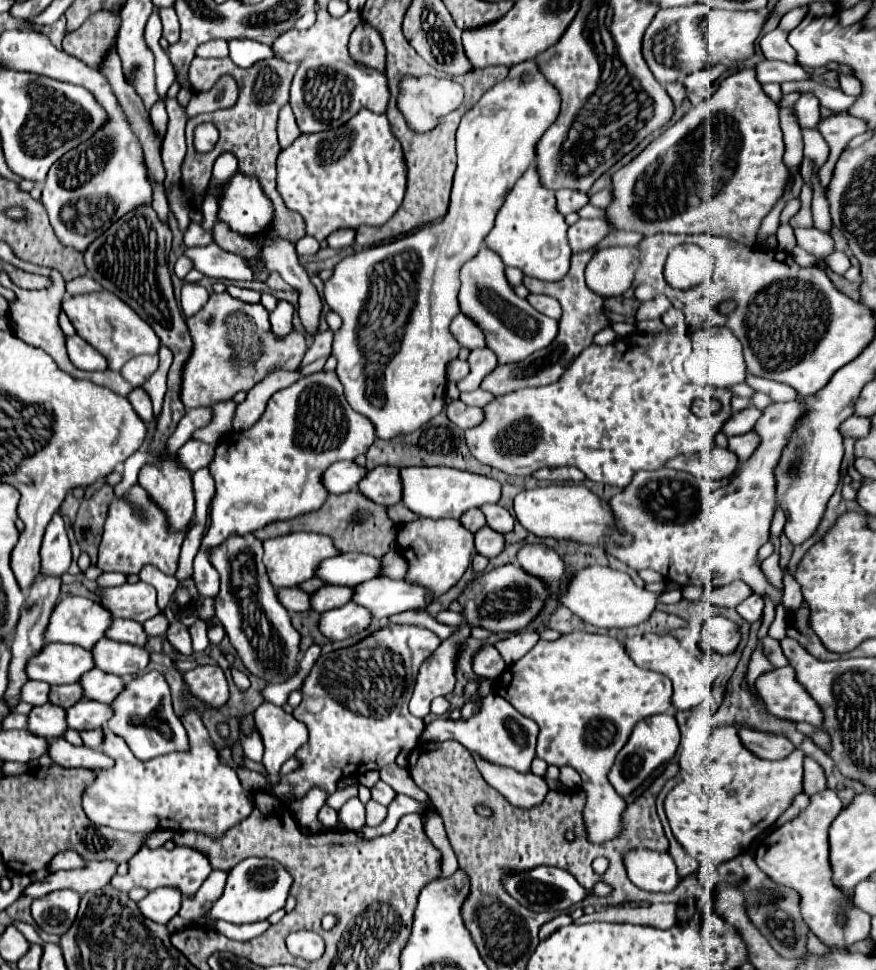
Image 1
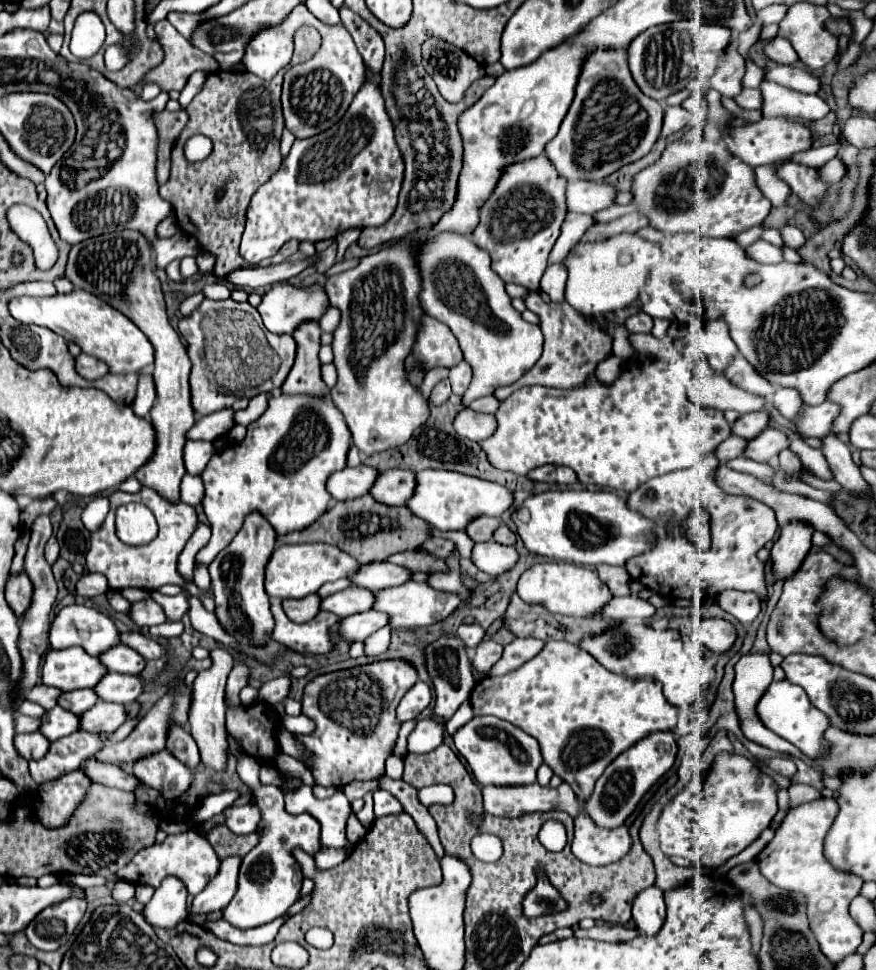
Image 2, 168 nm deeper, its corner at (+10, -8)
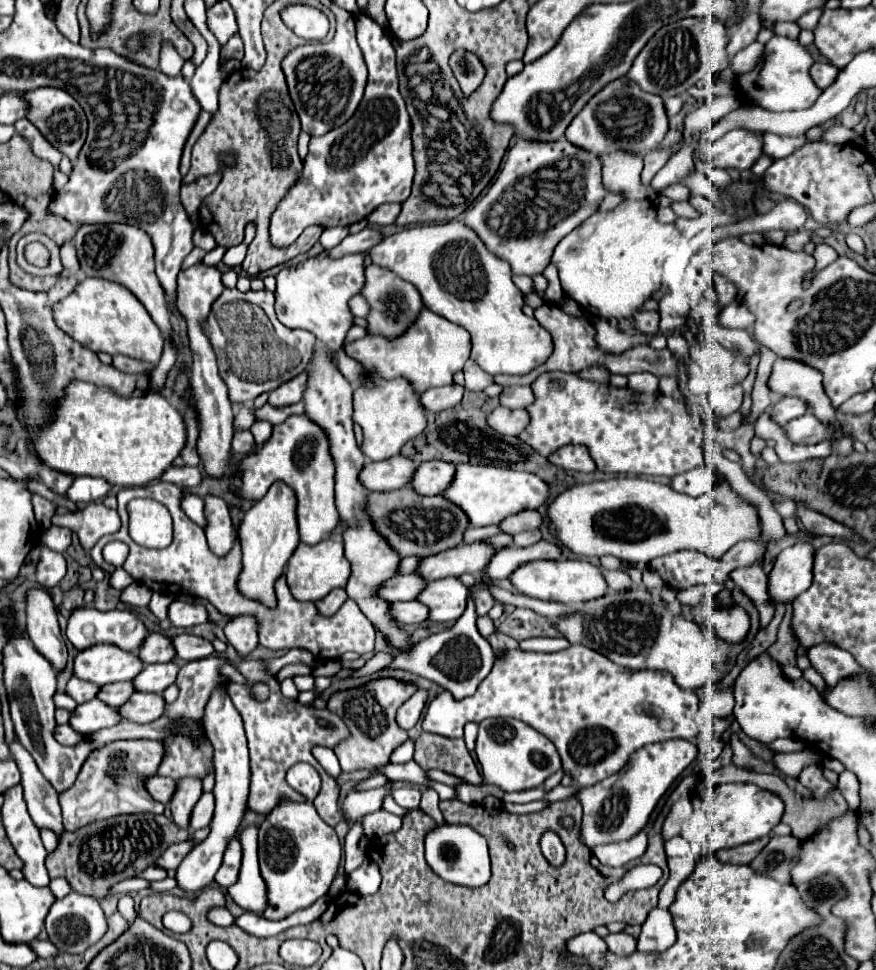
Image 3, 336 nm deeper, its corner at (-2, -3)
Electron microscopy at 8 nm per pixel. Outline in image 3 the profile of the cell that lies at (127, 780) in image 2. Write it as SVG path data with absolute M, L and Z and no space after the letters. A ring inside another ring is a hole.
M151 776L145 780L145 786L149 790L149 794L159 800L161 804L169 804L171 796L175 794L175 780L171 778L163 778L163 776Z

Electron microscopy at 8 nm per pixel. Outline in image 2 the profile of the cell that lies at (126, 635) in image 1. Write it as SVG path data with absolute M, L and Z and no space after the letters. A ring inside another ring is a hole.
M139 631L119 633L119 635L121 635L119 639L121 639L123 645L135 649L135 651L137 651L141 657L145 657L145 659L157 659L157 657L161 657L161 655L165 653L163 645L159 645L155 639L151 639L151 637L147 637L147 635L141 635Z

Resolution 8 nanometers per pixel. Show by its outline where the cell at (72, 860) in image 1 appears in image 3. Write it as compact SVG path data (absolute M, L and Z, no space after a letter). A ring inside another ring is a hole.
M156 865L149 866L149 868L141 872L138 877L146 879L148 881L158 881L167 877L167 871Z

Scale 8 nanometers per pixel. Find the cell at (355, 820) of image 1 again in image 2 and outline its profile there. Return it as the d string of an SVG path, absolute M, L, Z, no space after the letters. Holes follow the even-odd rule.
M351 813L351 817L347 819L347 839L351 841L351 843L357 843L357 841L361 841L365 837L365 829L363 829L363 825L359 823L359 819L355 817L355 813Z

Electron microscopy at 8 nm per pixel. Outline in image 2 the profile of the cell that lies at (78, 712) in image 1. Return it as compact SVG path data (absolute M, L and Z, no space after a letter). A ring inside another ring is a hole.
M97 701L93 709L79 715L79 729L89 733L113 733L125 721L127 721L127 715L123 705Z

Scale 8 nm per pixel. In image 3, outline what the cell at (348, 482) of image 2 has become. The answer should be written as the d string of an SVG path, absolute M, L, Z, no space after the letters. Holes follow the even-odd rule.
M397 454L381 462L365 464L359 478L369 490L379 490L379 492L399 490L411 484L411 476L415 474L415 468L417 464L411 458Z

